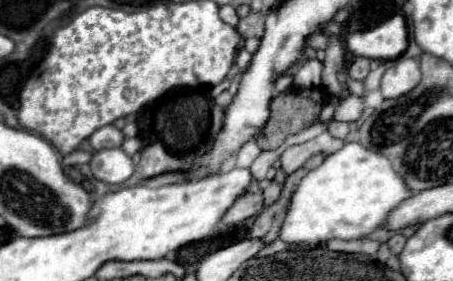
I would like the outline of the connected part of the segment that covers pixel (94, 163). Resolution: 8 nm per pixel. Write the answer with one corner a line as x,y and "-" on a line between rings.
102,149
96,151
90,159
90,171
96,179
104,183
124,183
134,173
134,163
130,169
132,159
122,149

